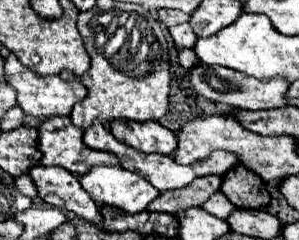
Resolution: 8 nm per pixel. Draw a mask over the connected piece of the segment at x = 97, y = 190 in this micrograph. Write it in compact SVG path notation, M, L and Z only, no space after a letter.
M94 166L80 178L80 184L96 204L110 204L130 214L144 212L146 206L160 196L158 188L152 188L152 184L136 172L114 166Z

